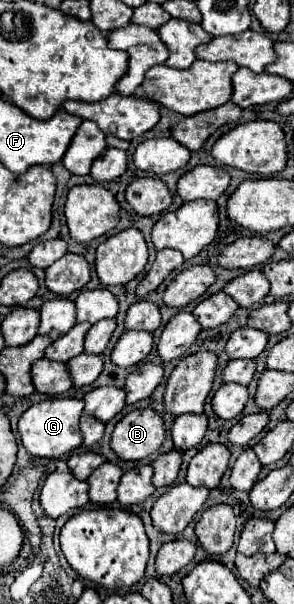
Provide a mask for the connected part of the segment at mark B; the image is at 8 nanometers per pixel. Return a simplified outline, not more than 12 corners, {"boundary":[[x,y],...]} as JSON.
{"boundary":[[129,411],[113,429],[111,447],[123,461],[157,453],[163,417]]}

